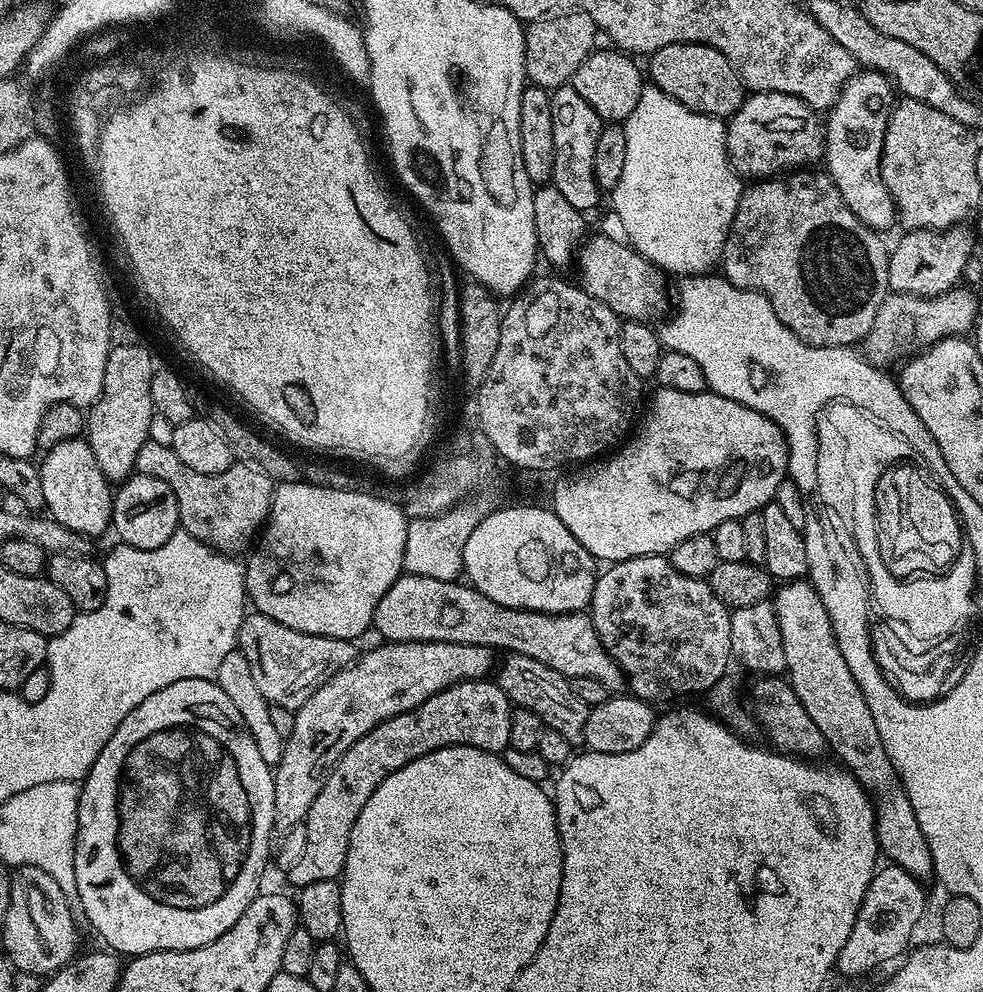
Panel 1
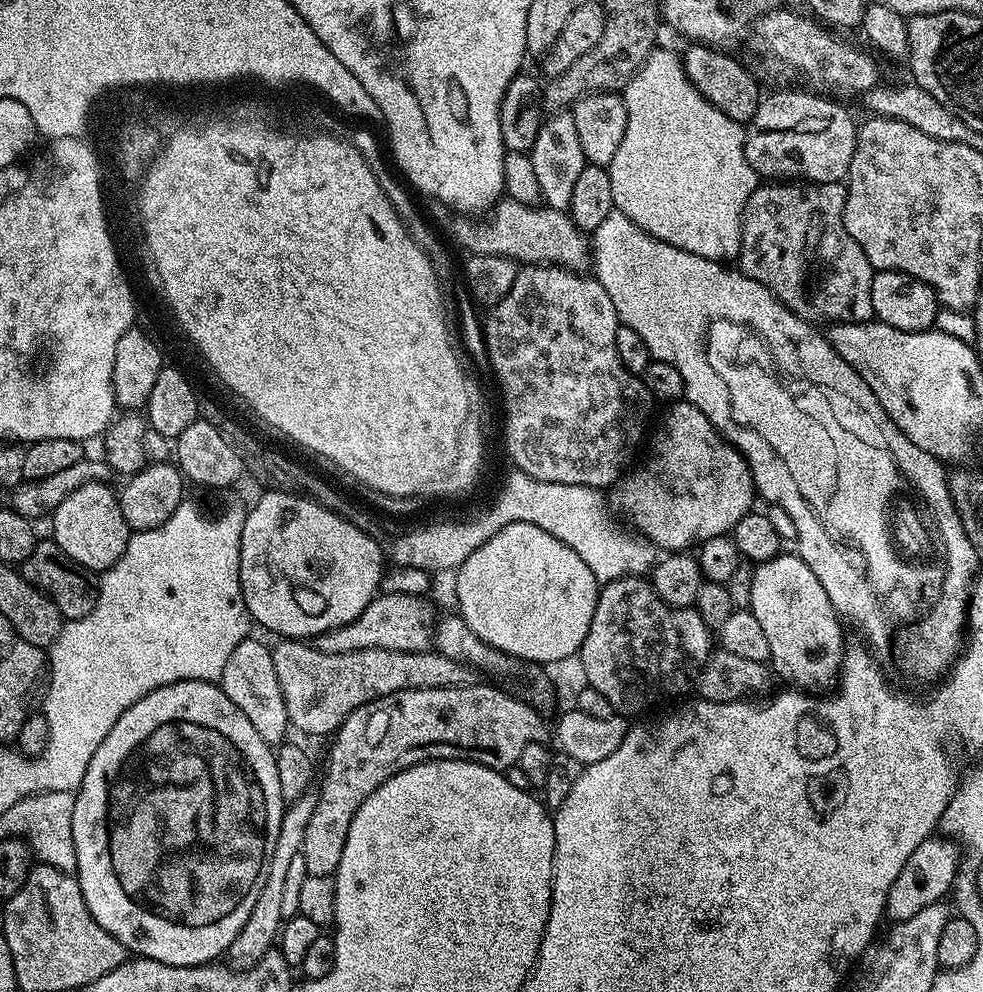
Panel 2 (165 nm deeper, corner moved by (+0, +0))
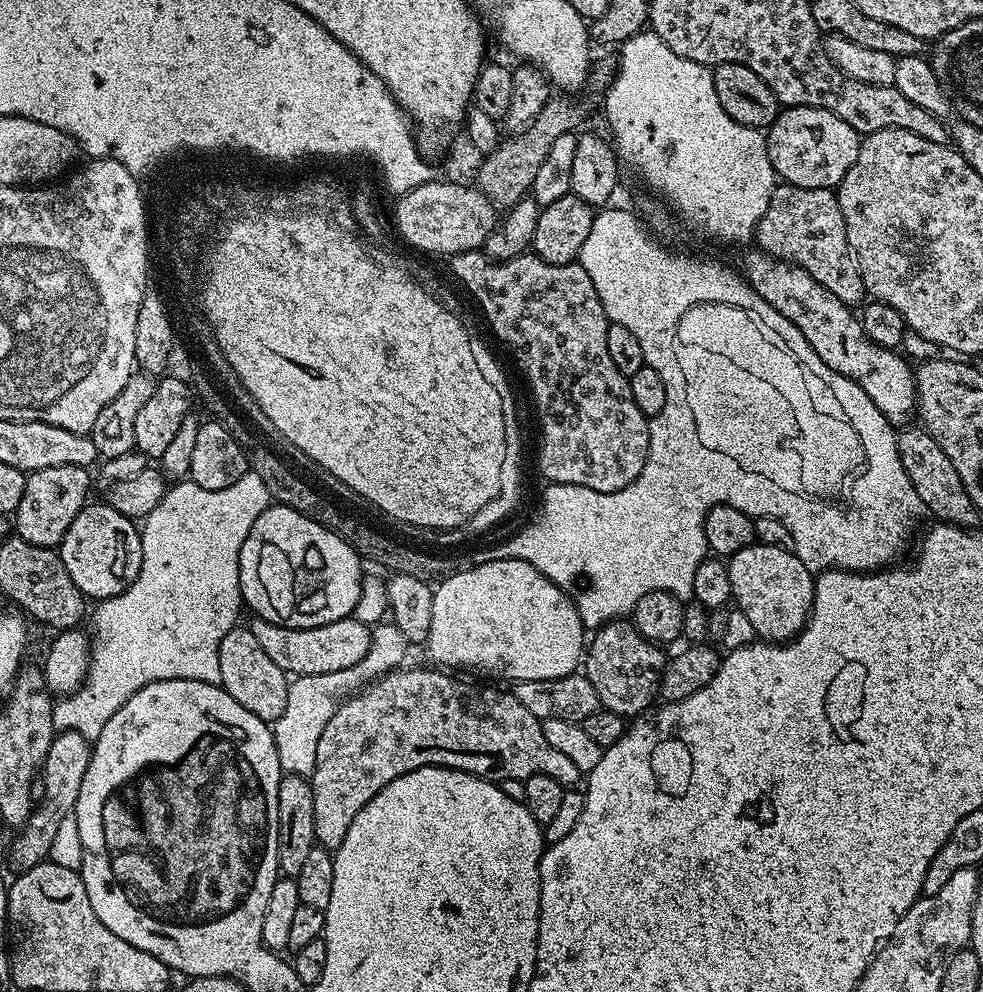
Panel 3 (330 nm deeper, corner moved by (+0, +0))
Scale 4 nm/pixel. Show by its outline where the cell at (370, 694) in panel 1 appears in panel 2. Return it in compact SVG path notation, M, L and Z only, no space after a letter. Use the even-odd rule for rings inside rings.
M305 794L291 801L285 807L280 829L278 830L278 842L274 842L274 850L268 860L268 867L265 869L262 893L258 896L257 901L254 902L250 917L228 951L229 959L231 957L235 965L245 968L255 964L277 941L284 921L282 916L283 885L286 883L287 868L290 867L290 861L295 856L300 855L302 842L306 838L306 826L310 823L310 817L314 815L315 805L316 796Z

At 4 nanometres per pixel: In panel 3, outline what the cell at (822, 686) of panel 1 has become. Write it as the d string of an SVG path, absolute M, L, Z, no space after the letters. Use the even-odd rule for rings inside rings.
M757 542L727 557L726 563L735 607L750 618L761 641L787 644L803 630L812 612L816 581L814 573L802 566L795 552L778 550L778 546Z

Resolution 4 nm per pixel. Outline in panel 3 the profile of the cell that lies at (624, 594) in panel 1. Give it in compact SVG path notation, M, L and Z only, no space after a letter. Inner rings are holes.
M627 619L611 620L595 629L596 636L587 641L582 672L598 694L607 711L625 718L635 718L653 707L660 690L666 663L665 649L646 639ZM653 699L653 700L652 700Z

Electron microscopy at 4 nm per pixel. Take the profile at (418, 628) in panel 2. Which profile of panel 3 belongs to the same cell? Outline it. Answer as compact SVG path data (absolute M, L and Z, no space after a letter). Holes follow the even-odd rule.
M354 615L342 618L338 622L326 622L326 626L310 626L309 628L291 628L263 620L260 616L251 617L250 627L254 638L266 650L267 656L286 674L293 677L310 674L334 674L334 670L347 670L354 662L362 662L366 658L366 650L370 650L372 629L369 625L356 620Z

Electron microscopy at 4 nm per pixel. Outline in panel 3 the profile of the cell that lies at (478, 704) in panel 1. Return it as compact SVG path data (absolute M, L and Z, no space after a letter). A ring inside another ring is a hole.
M404 666L397 671L388 672L355 694L348 696L344 703L336 709L334 718L330 718L330 722L326 722L326 730L322 730L322 738L318 738L318 758L310 779L314 790L314 834L319 847L329 850L340 848L342 842L346 842L346 830L350 830L350 822L354 822L354 818L358 818L358 810L362 810L362 806L366 806L366 802L370 802L370 798L377 796L386 785L394 782L394 778L402 778L402 774L410 774L419 768L456 768L460 772L472 772L475 776L481 776L483 780L493 782L506 778L526 781L537 772L553 776L558 783L565 786L579 785L576 784L579 780L581 783L582 774L578 770L578 766L574 766L574 762L570 762L570 758L565 758L558 750L554 750L554 746L550 746L550 742L546 742L542 721L534 718L534 714L530 714L530 710L526 710L526 706L522 706L522 702L518 702L518 698L514 698L511 691L499 692L496 688L479 688L476 684L467 684L464 680L455 680L454 677L447 676L447 674L452 674L444 670L433 670L431 667L428 667L429 669L408 667Z

